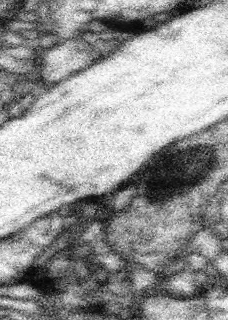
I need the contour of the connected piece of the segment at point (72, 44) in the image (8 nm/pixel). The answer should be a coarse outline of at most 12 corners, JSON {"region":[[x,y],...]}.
{"region":[[81,38],[55,44],[43,58],[47,88],[89,68],[99,52]]}

